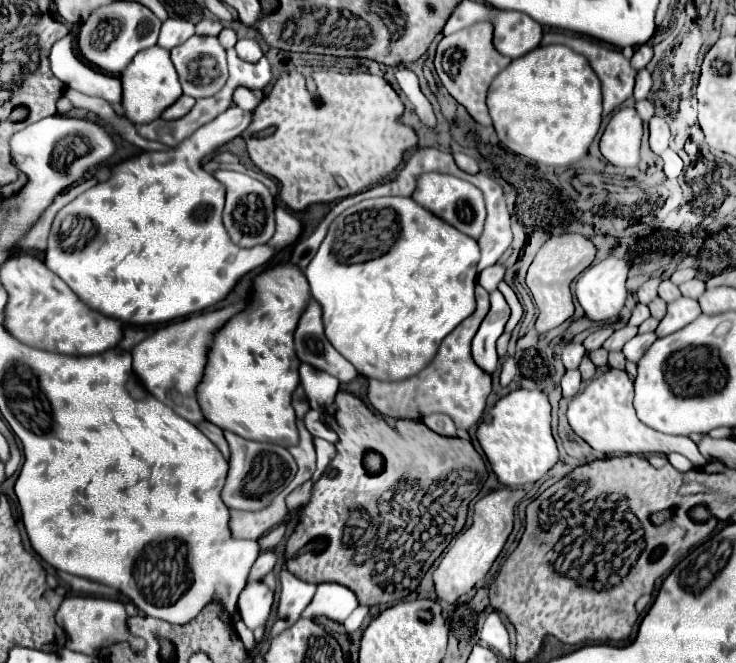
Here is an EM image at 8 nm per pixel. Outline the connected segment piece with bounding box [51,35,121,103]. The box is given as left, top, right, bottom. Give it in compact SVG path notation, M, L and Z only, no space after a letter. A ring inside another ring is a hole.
M73 35L63 37L51 49L51 71L59 81L85 95L101 97L109 103L121 103L121 81L91 69L73 53Z

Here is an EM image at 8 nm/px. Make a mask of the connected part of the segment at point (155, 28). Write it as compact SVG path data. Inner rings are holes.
M113 1L109 5L101 5L101 9L93 11L81 23L77 47L83 59L87 59L91 65L99 67L101 71L121 73L129 65L129 61L135 57L135 53L147 47L153 47L157 43L159 27L161 27L161 21L145 5L135 1ZM101 35L103 35L103 47L101 47Z

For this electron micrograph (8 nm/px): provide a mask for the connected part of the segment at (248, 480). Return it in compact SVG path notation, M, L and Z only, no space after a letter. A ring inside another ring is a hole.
M231 431L225 433L225 439L229 443L231 457L229 457L227 483L221 493L223 503L235 511L261 511L269 507L271 501L277 497L277 493L281 493L295 477L297 473L295 459L289 455L285 447L275 445L275 443L249 441Z

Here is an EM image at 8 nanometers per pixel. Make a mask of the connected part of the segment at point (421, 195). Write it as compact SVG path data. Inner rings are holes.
M425 173L417 179L417 187L411 195L421 207L425 207L427 211L431 211L433 215L441 217L443 221L447 221L449 225L453 225L455 229L459 229L461 233L479 239L479 235L483 233L483 223L485 223L485 203L483 203L483 193L463 181L457 179L453 175L441 175L441 173Z

